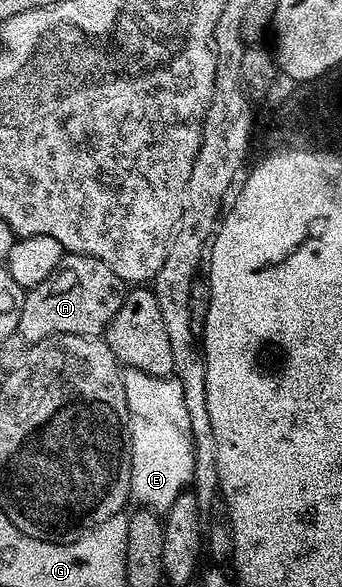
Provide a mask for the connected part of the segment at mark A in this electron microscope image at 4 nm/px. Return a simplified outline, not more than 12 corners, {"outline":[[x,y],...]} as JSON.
{"outline":[[68,253],[27,290],[19,340],[100,337],[126,282]]}

